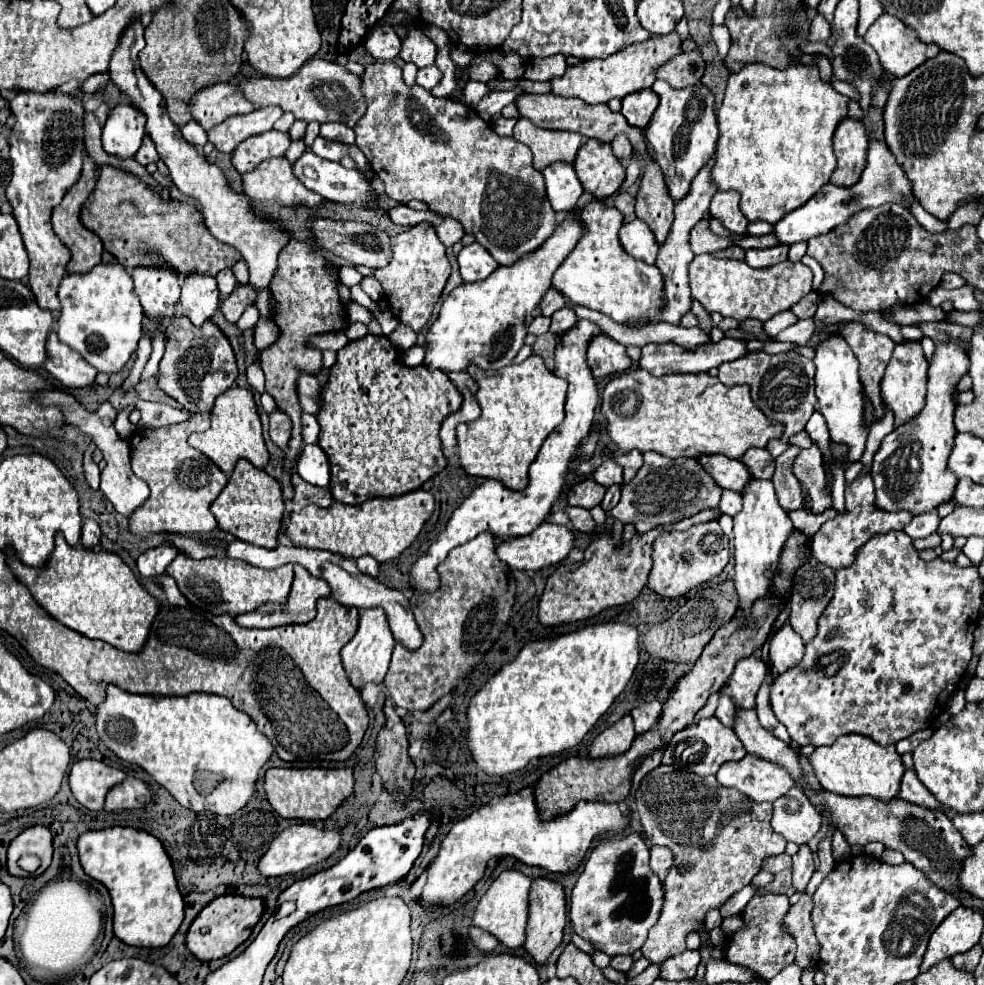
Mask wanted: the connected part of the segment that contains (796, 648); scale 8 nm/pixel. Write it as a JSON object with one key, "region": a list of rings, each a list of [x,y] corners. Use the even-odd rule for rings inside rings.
{"region":[[[784,623],[770,639],[770,665],[776,673],[784,673],[792,665],[796,665],[804,655],[804,643],[800,635],[790,627],[790,623]]]}

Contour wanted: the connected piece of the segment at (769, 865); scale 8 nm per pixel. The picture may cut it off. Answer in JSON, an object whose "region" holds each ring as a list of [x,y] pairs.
{"region":[[[786,853],[782,855],[774,855],[774,857],[766,857],[764,863],[762,863],[762,871],[768,871],[768,873],[780,873],[782,869],[788,869],[792,865],[790,857]]]}

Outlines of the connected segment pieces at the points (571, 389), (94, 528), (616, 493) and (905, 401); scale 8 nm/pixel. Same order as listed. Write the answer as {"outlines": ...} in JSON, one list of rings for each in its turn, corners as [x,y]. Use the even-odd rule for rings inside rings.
{"outlines":[[[[580,319],[568,333],[564,333],[558,341],[556,347],[556,369],[554,373],[562,379],[568,381],[568,395],[566,395],[566,419],[550,433],[550,437],[544,441],[538,459],[532,465],[530,471],[530,483],[522,491],[512,491],[506,489],[502,481],[488,479],[484,481],[478,489],[470,493],[470,497],[452,513],[446,529],[438,535],[438,539],[430,545],[430,549],[414,563],[412,567],[412,585],[418,591],[434,591],[438,587],[438,575],[436,567],[446,559],[448,551],[454,549],[456,545],[462,545],[470,539],[474,539],[482,531],[490,531],[494,537],[508,539],[508,537],[520,537],[532,533],[550,513],[552,505],[562,493],[566,473],[570,469],[570,463],[576,459],[578,447],[582,445],[582,439],[588,437],[592,419],[594,419],[594,409],[598,405],[598,389],[594,375],[586,363],[586,347],[594,335],[598,335],[600,329],[586,321]]],[[[84,519],[84,525],[82,525],[82,545],[92,549],[94,545],[98,545],[100,541],[100,527],[94,519]]],[[[612,485],[612,487],[608,487],[608,491],[606,491],[606,495],[604,495],[600,505],[602,505],[604,511],[610,511],[618,503],[618,499],[620,499],[620,487]]],[[[902,341],[894,347],[892,359],[888,361],[886,373],[880,383],[880,393],[890,411],[894,411],[896,425],[906,423],[908,419],[916,417],[920,409],[924,407],[924,397],[926,397],[926,371],[928,371],[928,361],[924,357],[920,341]]]]}

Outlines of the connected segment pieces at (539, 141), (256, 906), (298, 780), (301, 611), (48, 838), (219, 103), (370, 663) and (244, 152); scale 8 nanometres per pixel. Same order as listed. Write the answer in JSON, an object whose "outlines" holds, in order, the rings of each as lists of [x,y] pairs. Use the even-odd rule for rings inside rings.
{"outlines":[[[[520,117],[514,127],[514,139],[528,145],[534,155],[534,167],[546,169],[550,163],[572,163],[584,137],[572,131],[550,131],[536,127],[530,119]]],[[[218,895],[198,913],[194,923],[190,925],[188,935],[186,935],[188,951],[200,961],[212,961],[212,959],[226,957],[250,937],[262,911],[264,911],[262,899],[242,897],[242,895]]],[[[272,767],[264,775],[264,791],[272,809],[286,819],[326,819],[336,807],[352,793],[354,779],[350,767],[326,769],[326,767],[306,767],[306,769],[282,769]]],[[[296,565],[294,583],[292,583],[286,603],[262,603],[250,613],[236,615],[234,621],[242,627],[252,627],[252,629],[270,629],[270,627],[280,627],[280,625],[288,625],[288,623],[308,623],[316,615],[316,601],[320,597],[328,597],[328,595],[330,595],[330,587],[324,579],[318,579],[318,577],[310,575],[310,571],[306,571],[304,567]]],[[[34,825],[24,829],[8,847],[8,871],[16,877],[28,877],[30,873],[24,871],[18,865],[18,859],[22,855],[36,855],[40,857],[40,867],[36,869],[36,875],[44,873],[46,867],[52,861],[52,833],[48,827],[42,825]]],[[[216,83],[194,93],[190,99],[190,115],[202,125],[204,131],[210,131],[216,123],[222,123],[230,115],[250,113],[254,105],[242,95],[234,83]]],[[[366,609],[364,615],[360,617],[360,625],[356,635],[344,645],[342,649],[342,663],[348,673],[350,683],[356,689],[362,689],[366,683],[382,683],[384,675],[388,671],[390,655],[394,649],[394,635],[386,623],[386,615],[382,609]]],[[[266,131],[254,137],[244,139],[232,153],[232,163],[240,173],[252,171],[258,167],[258,163],[270,159],[270,157],[282,157],[286,149],[290,147],[292,139],[288,133],[280,131]]]]}

